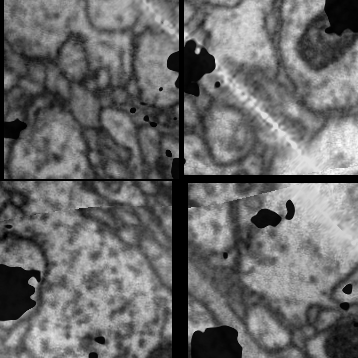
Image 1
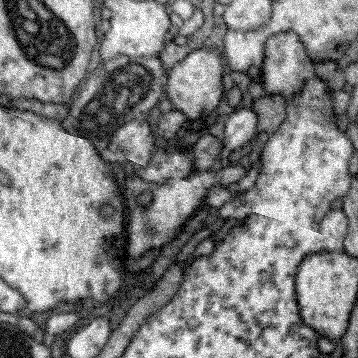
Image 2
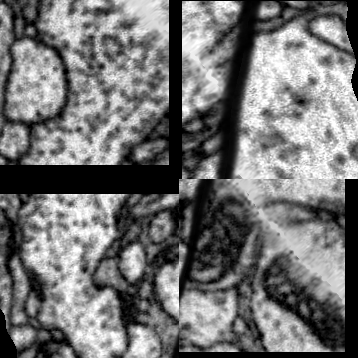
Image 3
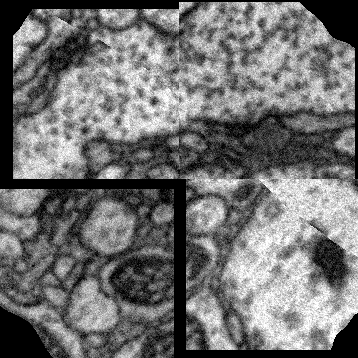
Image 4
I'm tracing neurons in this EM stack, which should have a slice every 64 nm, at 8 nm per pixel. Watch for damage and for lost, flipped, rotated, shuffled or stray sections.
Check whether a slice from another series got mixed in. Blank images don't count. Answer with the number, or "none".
none

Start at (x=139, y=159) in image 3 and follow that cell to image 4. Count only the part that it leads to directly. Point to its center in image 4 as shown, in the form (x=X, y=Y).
(x=191, y=140)

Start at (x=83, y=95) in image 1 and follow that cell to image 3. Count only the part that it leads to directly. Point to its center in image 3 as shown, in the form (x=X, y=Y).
(x=106, y=273)

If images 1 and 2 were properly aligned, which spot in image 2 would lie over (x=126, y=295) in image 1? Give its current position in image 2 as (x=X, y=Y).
(x=215, y=303)

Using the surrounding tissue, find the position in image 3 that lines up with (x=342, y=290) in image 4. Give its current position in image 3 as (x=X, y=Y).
(x=338, y=107)

